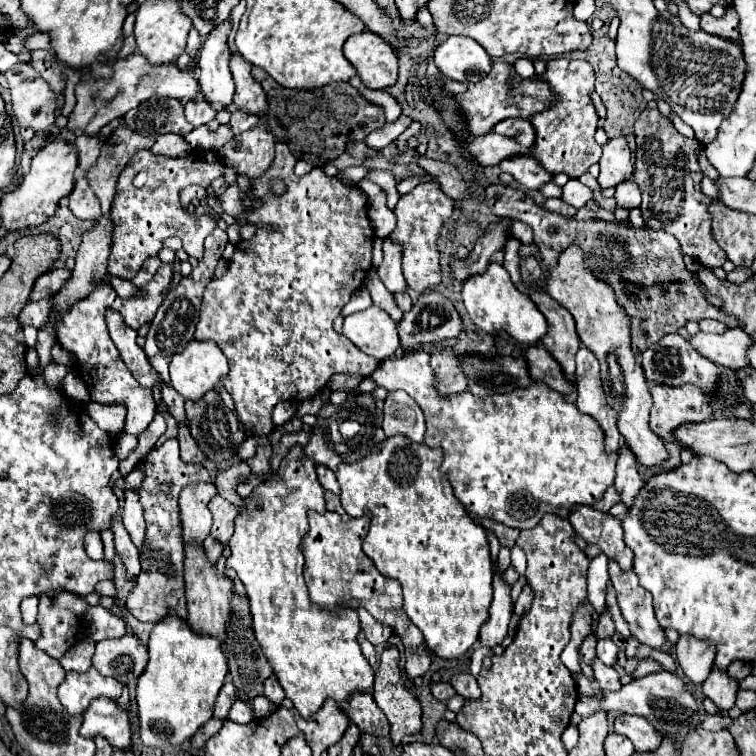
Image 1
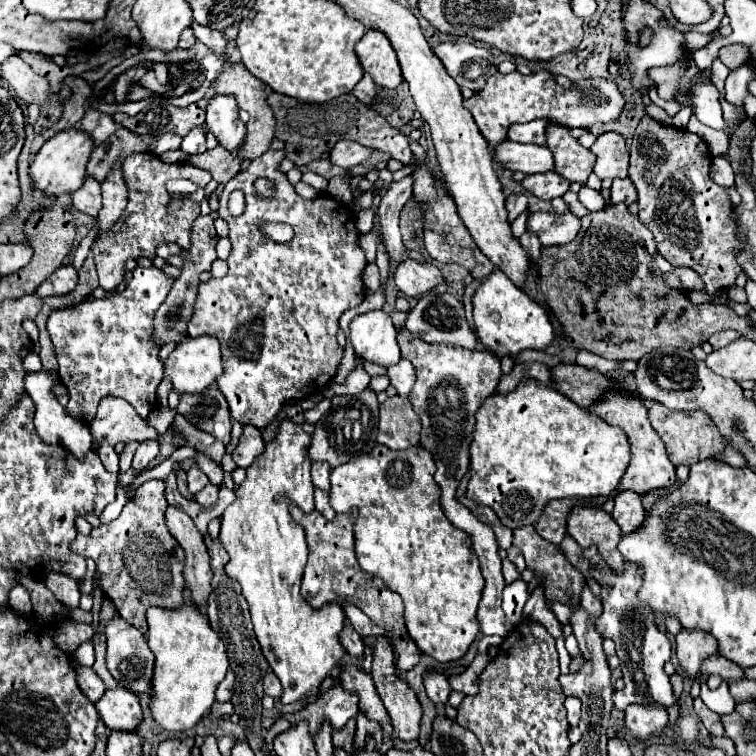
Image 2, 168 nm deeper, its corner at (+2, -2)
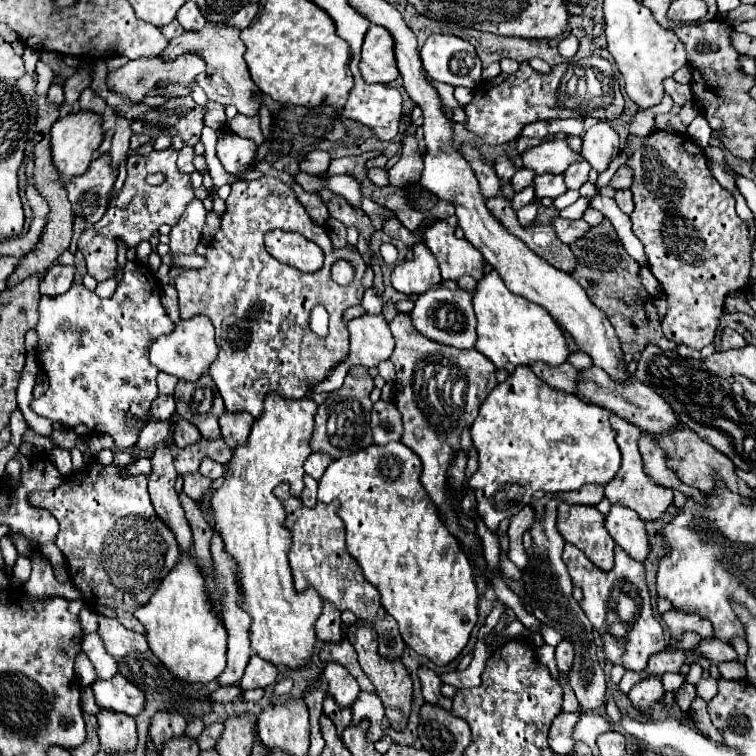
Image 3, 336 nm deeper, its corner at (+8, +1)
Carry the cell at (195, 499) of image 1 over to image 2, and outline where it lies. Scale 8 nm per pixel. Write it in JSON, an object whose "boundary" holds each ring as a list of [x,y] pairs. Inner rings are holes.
{"boundary":[[[190,468],[188,470],[188,492],[192,496],[196,496],[196,492],[200,492],[206,484],[208,484],[208,478],[200,468]]]}

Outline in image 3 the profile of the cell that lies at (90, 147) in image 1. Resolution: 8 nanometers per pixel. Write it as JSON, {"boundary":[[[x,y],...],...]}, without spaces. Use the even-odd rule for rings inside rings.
{"boundary":[[[84,89],[82,95],[80,95],[80,107],[82,107],[84,111],[94,111],[94,113],[102,115],[104,109],[106,109],[106,101],[104,101],[96,91]]]}

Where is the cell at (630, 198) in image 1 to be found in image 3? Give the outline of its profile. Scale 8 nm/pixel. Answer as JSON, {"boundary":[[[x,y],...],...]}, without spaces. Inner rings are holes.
{"boundary":[[[622,165],[616,175],[612,177],[612,187],[614,189],[622,189],[622,187],[630,187],[632,185],[632,169],[628,165]]]}

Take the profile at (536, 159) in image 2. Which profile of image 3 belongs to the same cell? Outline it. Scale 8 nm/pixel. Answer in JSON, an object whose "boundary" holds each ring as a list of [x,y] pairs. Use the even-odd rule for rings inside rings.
{"boundary":[[[556,139],[556,141],[544,141],[538,147],[528,149],[522,155],[524,167],[532,169],[536,175],[544,173],[564,173],[572,163],[582,161],[582,155],[572,151],[566,143],[566,139]]]}

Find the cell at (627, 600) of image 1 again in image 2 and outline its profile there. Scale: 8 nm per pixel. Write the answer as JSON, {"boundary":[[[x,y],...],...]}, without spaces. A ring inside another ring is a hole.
{"boundary":[[[600,562],[596,566],[594,578],[602,586],[602,606],[604,612],[596,622],[596,630],[612,638],[616,644],[616,654],[620,656],[620,670],[624,678],[624,688],[614,692],[614,706],[618,710],[626,710],[630,704],[658,704],[662,708],[670,708],[674,704],[680,704],[678,696],[672,690],[670,678],[664,672],[664,664],[670,660],[670,640],[662,630],[658,630],[654,616],[638,602],[636,592],[642,586],[642,574],[640,570],[626,562],[626,570],[622,574],[616,574],[606,562]]]}

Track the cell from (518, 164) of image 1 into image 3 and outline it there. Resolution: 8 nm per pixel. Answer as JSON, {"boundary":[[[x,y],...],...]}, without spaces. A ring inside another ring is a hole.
{"boundary":[[[536,175],[534,177],[534,185],[536,185],[536,197],[550,197],[556,199],[562,193],[566,193],[566,183],[562,175]]]}

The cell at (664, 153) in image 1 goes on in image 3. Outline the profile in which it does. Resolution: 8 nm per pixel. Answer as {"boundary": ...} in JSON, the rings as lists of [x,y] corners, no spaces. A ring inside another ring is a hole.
{"boundary":[[[654,131],[648,137],[630,137],[628,145],[634,153],[626,163],[634,171],[634,183],[630,187],[636,205],[634,213],[630,215],[632,231],[642,241],[648,267],[658,279],[668,301],[662,331],[676,345],[702,349],[714,339],[714,331],[718,329],[718,321],[724,313],[724,297],[728,293],[748,289],[752,267],[750,227],[736,215],[734,195],[714,179],[706,165],[704,151],[688,135]]]}

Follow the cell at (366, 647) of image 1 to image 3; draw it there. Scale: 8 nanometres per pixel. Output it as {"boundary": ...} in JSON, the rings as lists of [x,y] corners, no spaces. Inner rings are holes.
{"boundary":[[[324,601],[324,609],[316,621],[316,637],[320,641],[340,641],[342,639],[342,629],[340,629],[340,611],[332,605],[332,603],[326,603]]]}

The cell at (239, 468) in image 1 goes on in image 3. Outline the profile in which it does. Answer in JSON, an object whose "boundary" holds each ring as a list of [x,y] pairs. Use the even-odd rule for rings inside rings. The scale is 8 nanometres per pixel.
{"boundary":[[[174,413],[174,417],[176,417],[176,423],[174,423],[174,443],[182,449],[182,447],[186,447],[186,445],[190,445],[190,443],[196,443],[196,441],[200,441],[200,431],[190,423],[190,421],[184,421],[178,413]]]}

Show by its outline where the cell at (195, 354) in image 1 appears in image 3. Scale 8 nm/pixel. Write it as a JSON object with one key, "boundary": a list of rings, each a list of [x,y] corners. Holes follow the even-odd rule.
{"boundary":[[[204,315],[180,319],[174,325],[172,333],[160,335],[156,343],[152,343],[150,347],[150,363],[156,365],[160,371],[184,381],[196,381],[214,363],[216,355],[218,355],[218,345],[214,339],[214,325]]]}

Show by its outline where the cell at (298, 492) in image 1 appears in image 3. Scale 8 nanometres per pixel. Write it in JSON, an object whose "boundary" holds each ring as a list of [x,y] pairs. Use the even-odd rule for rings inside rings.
{"boundary":[[[268,393],[264,401],[264,413],[254,419],[250,437],[244,445],[238,445],[234,449],[234,457],[226,465],[226,481],[214,491],[210,503],[216,513],[216,529],[224,539],[226,551],[236,559],[238,563],[238,579],[240,579],[240,591],[244,599],[244,609],[252,613],[252,649],[256,655],[264,657],[272,665],[284,665],[290,669],[302,667],[304,661],[312,655],[316,633],[314,623],[322,609],[322,599],[314,589],[306,589],[298,593],[292,583],[292,571],[288,563],[288,551],[290,551],[290,531],[284,529],[286,511],[282,503],[274,497],[274,487],[280,483],[290,485],[290,493],[300,497],[304,489],[304,461],[312,453],[310,449],[310,437],[314,429],[314,415],[318,405],[310,399],[286,399],[278,393]]]}

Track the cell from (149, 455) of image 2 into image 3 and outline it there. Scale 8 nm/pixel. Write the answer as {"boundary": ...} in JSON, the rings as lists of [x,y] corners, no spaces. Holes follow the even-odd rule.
{"boundary":[[[156,419],[148,421],[146,427],[140,431],[138,443],[134,445],[134,451],[140,453],[142,449],[152,449],[164,439],[170,439],[170,421],[168,419]]]}

